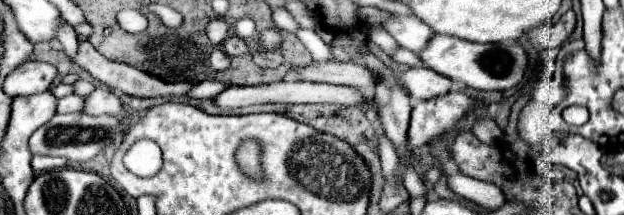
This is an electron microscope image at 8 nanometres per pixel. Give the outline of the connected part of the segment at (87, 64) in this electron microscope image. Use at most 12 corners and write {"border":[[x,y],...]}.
{"border":[[87,40],[73,58],[109,88],[137,98],[183,96],[191,82],[163,82],[107,60]]}

